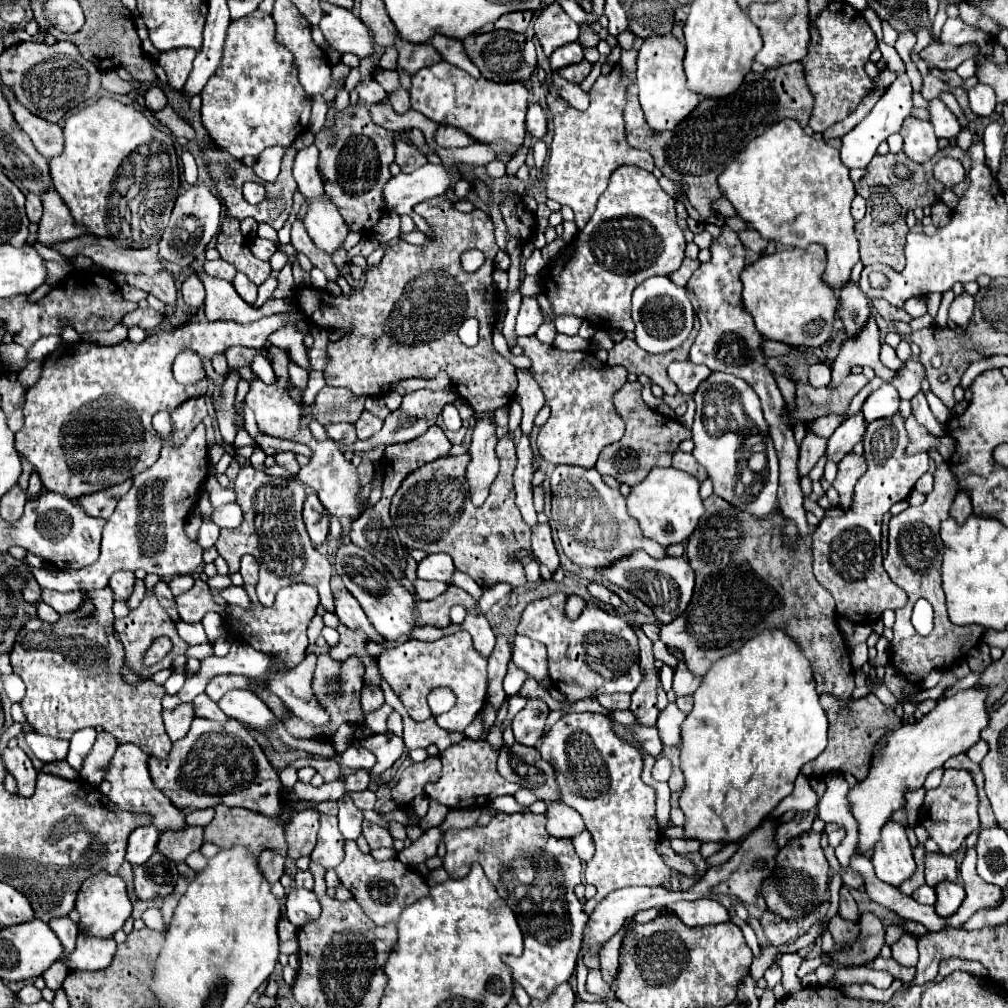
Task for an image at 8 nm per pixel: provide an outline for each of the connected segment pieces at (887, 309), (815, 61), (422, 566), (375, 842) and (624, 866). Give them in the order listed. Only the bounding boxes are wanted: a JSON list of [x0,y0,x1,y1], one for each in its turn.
[[871,299,913,323],[801,1,877,133],[417,553,455,583],[363,821,393,849],[539,713,671,913]]

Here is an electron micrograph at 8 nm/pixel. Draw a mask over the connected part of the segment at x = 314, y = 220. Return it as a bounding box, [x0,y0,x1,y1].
[303,195,349,253]

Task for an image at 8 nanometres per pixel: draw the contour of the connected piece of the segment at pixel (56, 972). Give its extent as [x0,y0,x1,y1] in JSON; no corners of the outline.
[43,961,69,991]

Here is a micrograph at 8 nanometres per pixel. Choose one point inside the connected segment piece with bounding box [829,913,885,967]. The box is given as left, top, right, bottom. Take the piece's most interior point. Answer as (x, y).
(866, 947)

